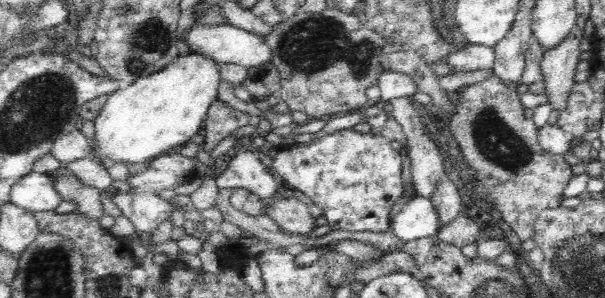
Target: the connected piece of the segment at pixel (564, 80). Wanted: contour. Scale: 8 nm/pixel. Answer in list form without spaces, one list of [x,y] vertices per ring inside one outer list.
[[[578,16],[568,36],[551,51],[547,51],[541,62],[543,79],[547,85],[544,93],[547,95],[547,103],[560,112],[565,109],[567,97],[576,84],[574,77],[581,53],[579,41],[585,37],[583,29],[587,20],[585,16]]]

